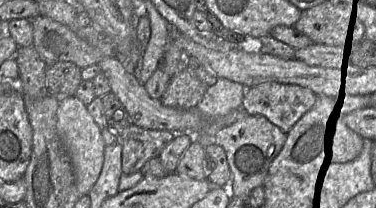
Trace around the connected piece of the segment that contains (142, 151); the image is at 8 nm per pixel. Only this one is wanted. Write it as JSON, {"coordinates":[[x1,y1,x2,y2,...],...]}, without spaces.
{"coordinates":[[130,124,120,136,122,172,129,175,140,171,148,160,158,157,175,136,170,131,145,129]]}

